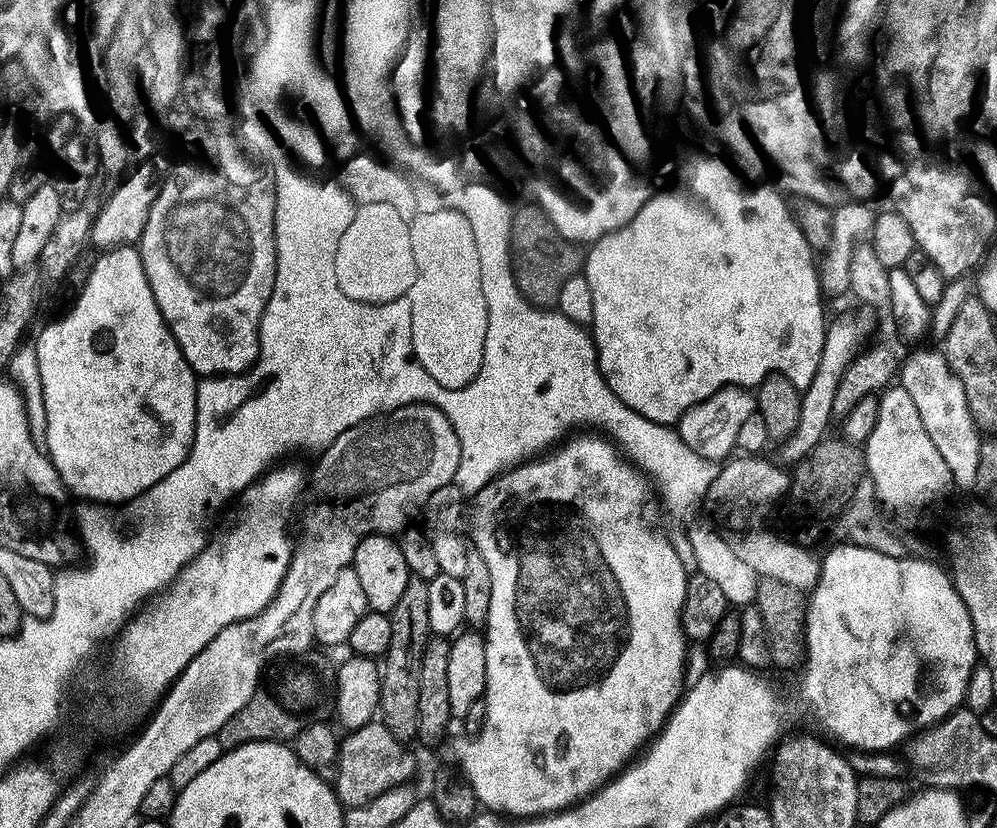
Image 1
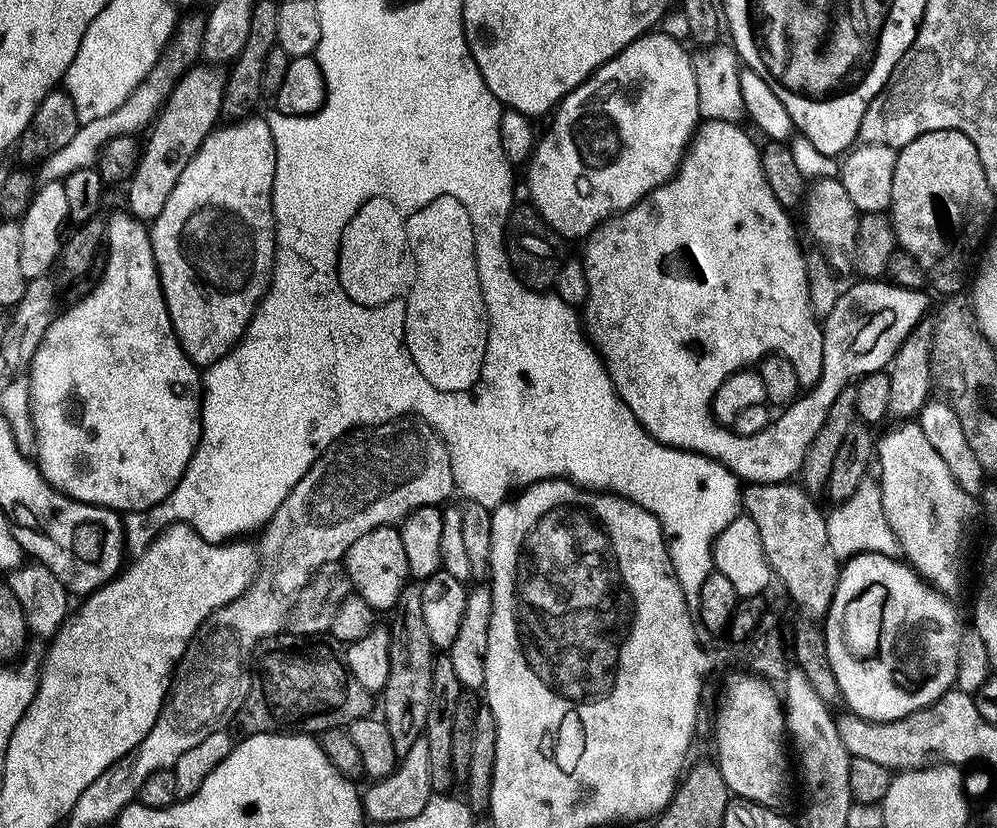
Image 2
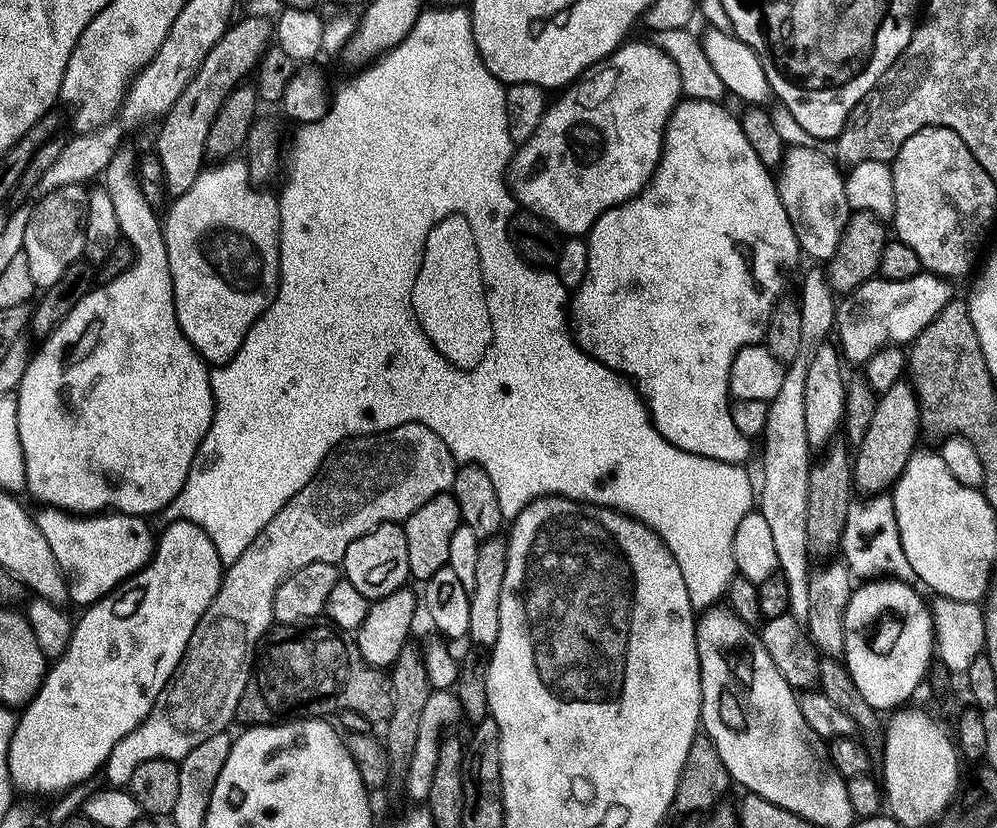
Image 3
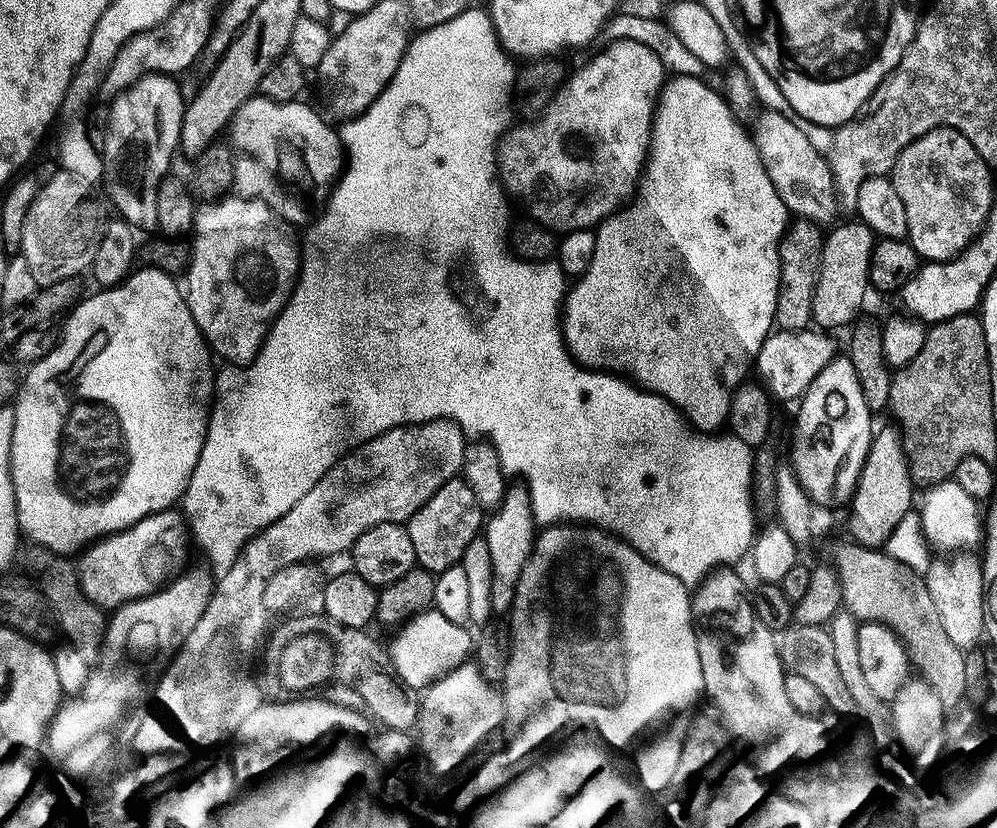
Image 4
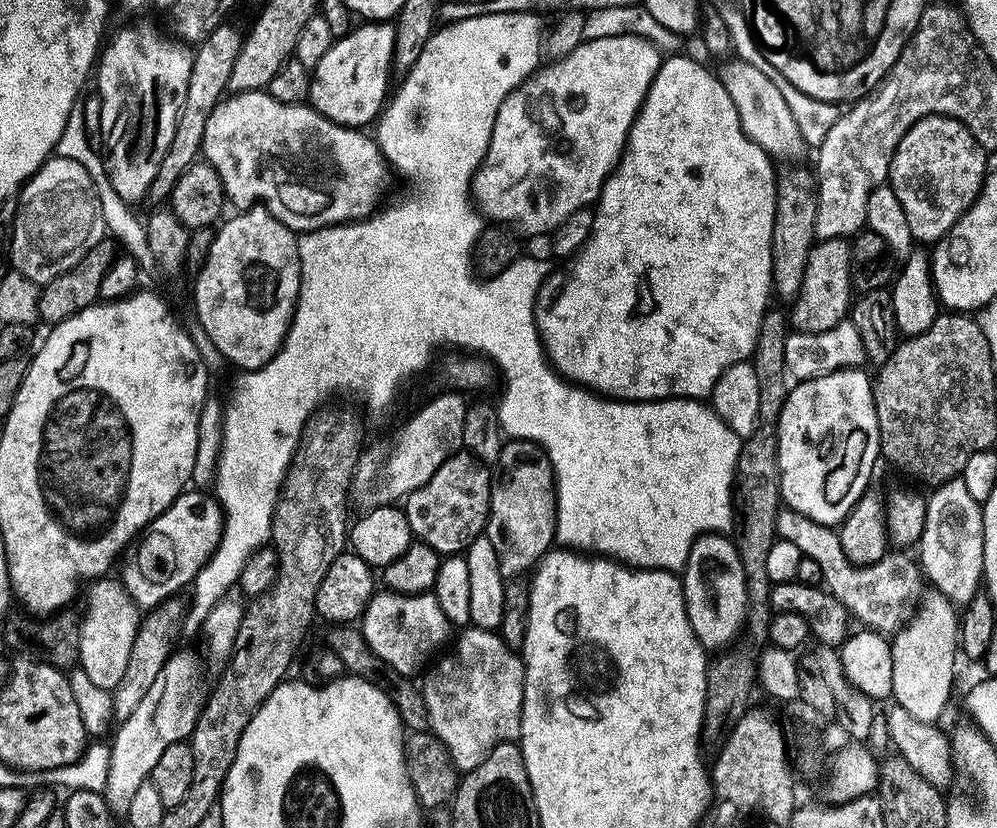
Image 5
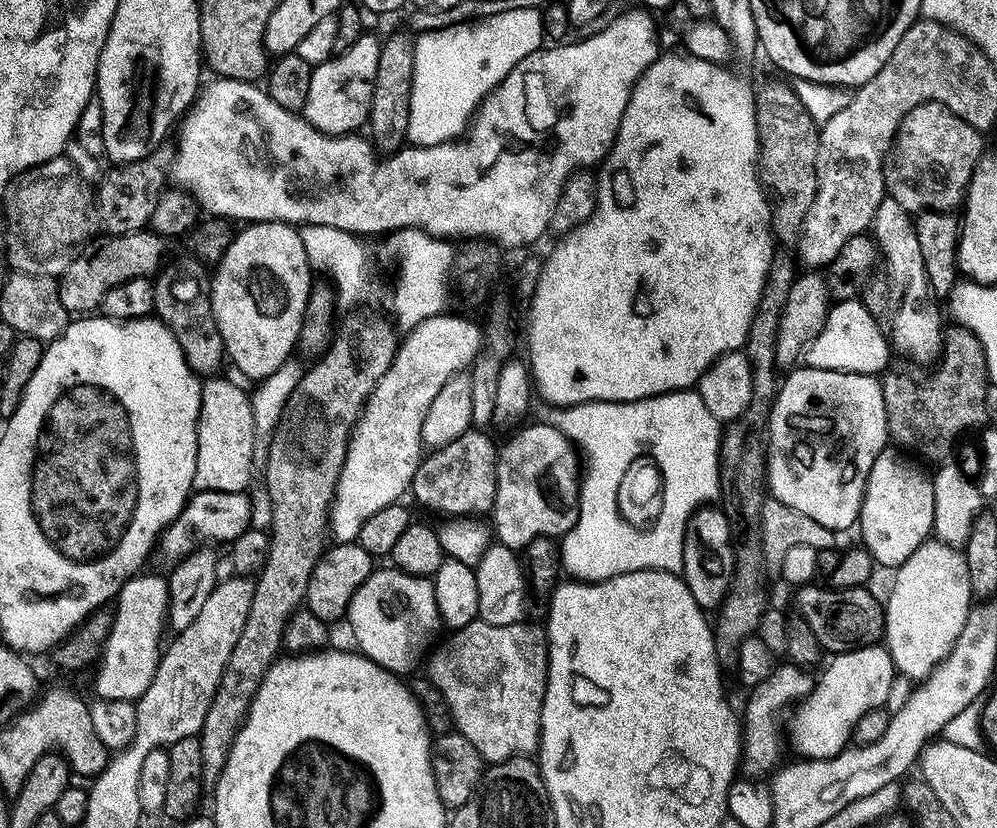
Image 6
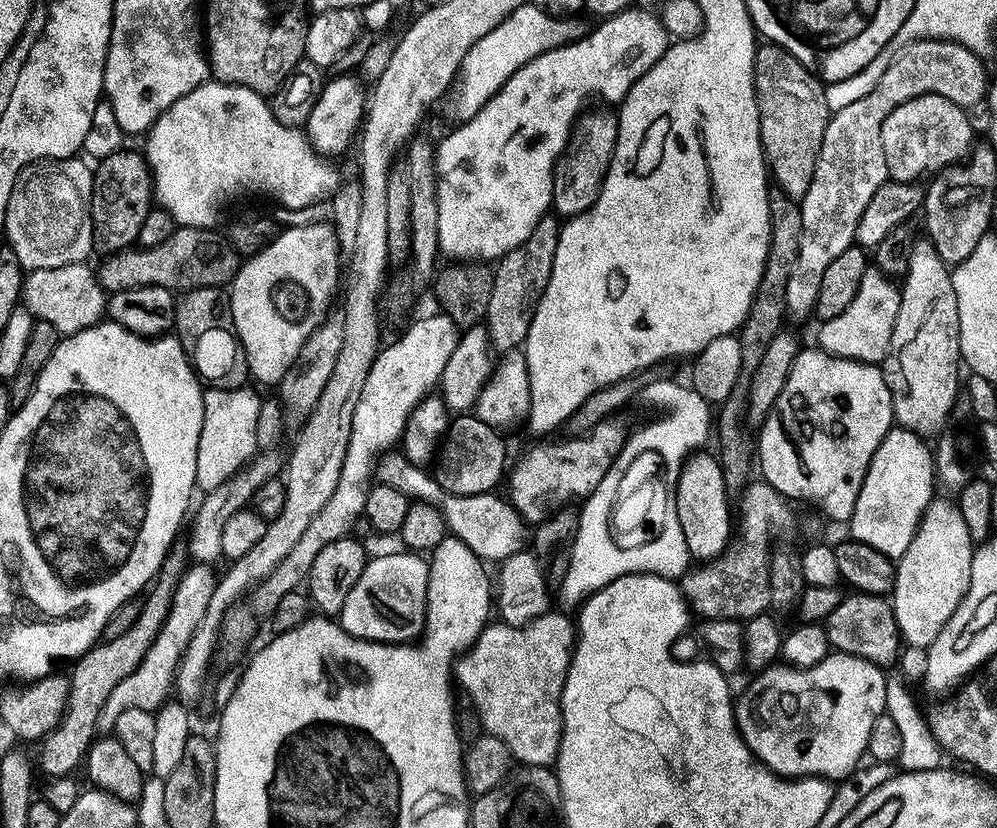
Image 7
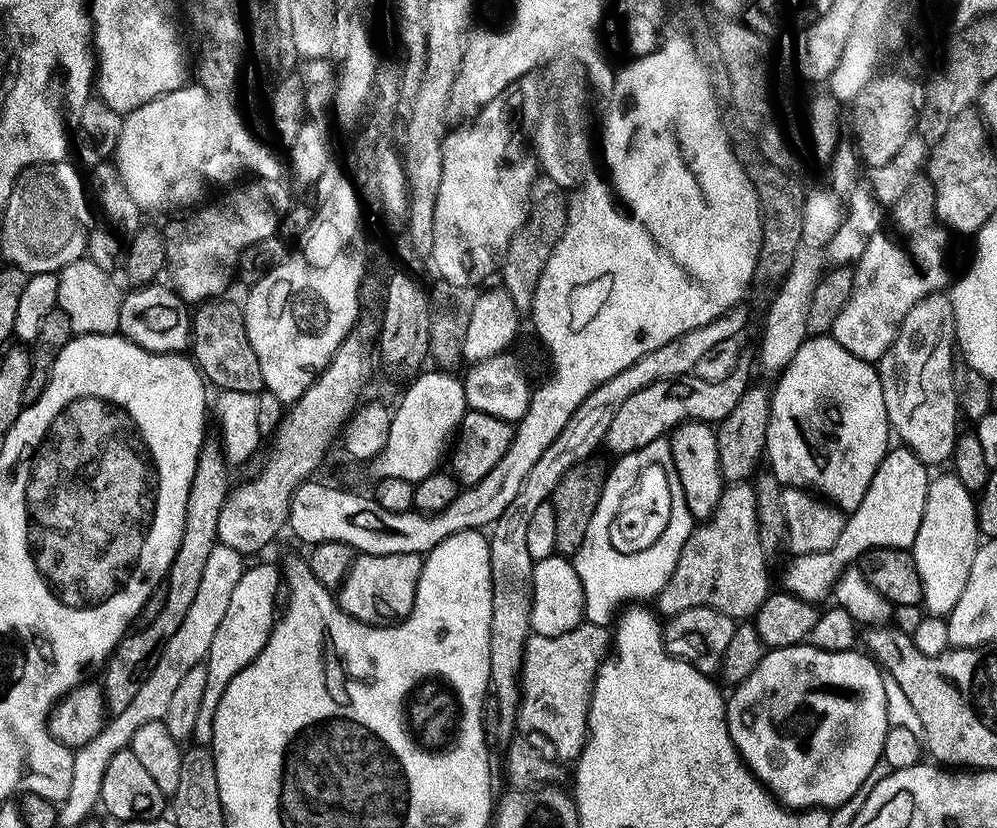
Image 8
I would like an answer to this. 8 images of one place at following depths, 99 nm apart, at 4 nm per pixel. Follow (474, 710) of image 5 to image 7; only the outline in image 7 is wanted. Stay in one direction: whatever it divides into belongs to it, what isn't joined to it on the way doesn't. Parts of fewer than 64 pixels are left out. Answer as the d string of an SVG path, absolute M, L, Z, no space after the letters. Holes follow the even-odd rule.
M555 610L542 613L521 628L492 622L460 653L454 665L455 683L463 695L473 700L483 731L500 738L512 752L513 761L521 765L555 765L562 727L560 699L577 631L573 617L571 620Z

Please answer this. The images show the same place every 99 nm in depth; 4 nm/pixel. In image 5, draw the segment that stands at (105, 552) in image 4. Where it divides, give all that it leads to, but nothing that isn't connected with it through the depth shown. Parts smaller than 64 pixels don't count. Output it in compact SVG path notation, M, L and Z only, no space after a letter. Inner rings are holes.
M181 492L162 514L153 516L135 543L123 553L118 580L137 608L156 608L164 600L181 593L182 588L187 589L216 552L224 533L224 511L215 495L208 493L207 496L206 492Z

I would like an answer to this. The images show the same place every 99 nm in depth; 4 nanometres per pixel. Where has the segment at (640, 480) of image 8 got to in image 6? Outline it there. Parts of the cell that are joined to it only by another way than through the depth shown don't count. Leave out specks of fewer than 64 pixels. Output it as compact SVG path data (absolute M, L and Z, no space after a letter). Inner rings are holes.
M685 390L682 392L667 392L661 396L651 396L645 400L627 400L619 404L618 402L606 402L605 400L595 400L589 404L575 404L572 408L556 408L553 411L553 416L550 416L550 423L557 428L563 436L567 436L569 440L573 441L577 449L582 450L588 455L588 461L583 461L582 464L582 479L578 484L578 511L576 514L576 524L569 530L562 538L562 568L563 571L569 572L567 574L573 581L597 582L602 580L609 580L615 576L621 576L624 572L642 572L645 570L659 570L661 572L675 572L679 573L684 567L684 531L686 530L686 522L688 517L696 511L697 508L707 505L709 502L715 501L720 494L720 433L722 431L721 421L714 418L714 414L710 414L710 410L706 410L706 402L702 402L700 393L695 390Z

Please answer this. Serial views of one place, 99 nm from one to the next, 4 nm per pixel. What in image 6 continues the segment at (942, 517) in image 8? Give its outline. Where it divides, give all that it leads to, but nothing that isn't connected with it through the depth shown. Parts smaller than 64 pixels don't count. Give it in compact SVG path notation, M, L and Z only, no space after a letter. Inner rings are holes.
M929 538L924 543L918 546L918 550L914 550L914 554L910 554L910 558L906 558L906 562L902 562L900 567L895 569L892 580L892 593L889 594L888 600L886 599L886 607L884 609L884 630L882 633L883 643L886 645L888 653L892 656L892 661L896 667L897 673L908 676L913 682L919 682L928 676L936 669L938 664L946 658L946 654L950 654L950 650L954 646L954 642L958 638L958 634L962 634L964 623L968 617L969 612L974 607L974 595L970 584L970 578L967 574L967 566L964 564L963 555L953 545L944 544L935 538Z

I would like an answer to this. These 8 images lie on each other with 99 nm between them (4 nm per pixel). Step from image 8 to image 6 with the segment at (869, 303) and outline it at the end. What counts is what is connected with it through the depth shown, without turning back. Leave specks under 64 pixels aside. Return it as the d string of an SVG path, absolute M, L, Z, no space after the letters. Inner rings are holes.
M863 299L841 300L828 310L826 326L818 338L808 345L802 360L818 370L853 372L863 376L879 377L889 367L890 340L880 321L864 306Z

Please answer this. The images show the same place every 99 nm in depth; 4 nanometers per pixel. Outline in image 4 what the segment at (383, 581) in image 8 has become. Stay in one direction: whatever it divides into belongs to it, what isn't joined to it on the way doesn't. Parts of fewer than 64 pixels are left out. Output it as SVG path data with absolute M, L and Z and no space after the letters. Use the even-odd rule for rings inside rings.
M431 608L411 616L395 629L392 641L386 644L400 683L409 690L423 690L440 676L465 663L473 653L474 636L463 623L452 620L445 611Z

